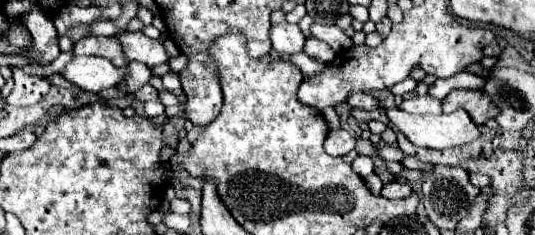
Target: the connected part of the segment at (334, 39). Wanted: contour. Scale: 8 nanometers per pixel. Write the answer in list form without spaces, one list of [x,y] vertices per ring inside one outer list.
[[[312,24],[310,27],[311,36],[325,40],[333,50],[347,50],[353,46],[353,40],[336,25]]]

